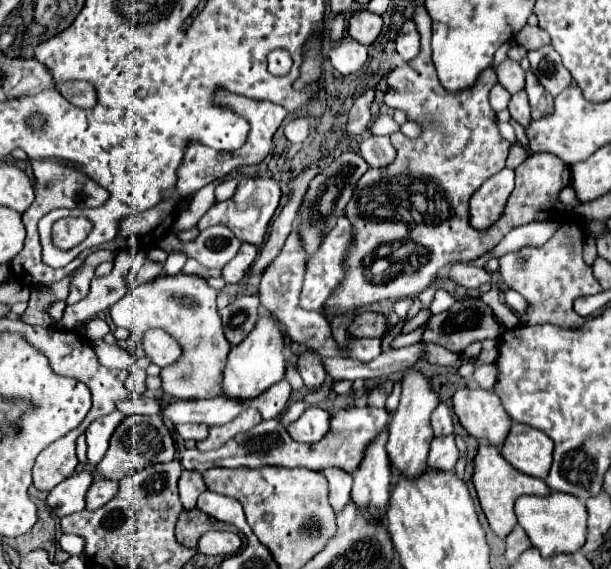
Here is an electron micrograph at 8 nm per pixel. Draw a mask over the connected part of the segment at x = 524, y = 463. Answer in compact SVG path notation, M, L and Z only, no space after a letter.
M514 423L500 453L518 471L546 479L552 463L552 447L554 443L548 435L532 429L530 425Z

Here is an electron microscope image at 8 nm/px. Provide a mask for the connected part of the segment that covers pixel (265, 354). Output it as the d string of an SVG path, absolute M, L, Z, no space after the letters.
M262 309L254 329L248 333L248 337L240 345L234 345L228 355L228 363L224 369L224 395L238 397L238 399L256 397L262 391L266 391L270 385L282 381L286 373L284 345L286 345L286 339L280 329L280 321L276 321L272 313Z

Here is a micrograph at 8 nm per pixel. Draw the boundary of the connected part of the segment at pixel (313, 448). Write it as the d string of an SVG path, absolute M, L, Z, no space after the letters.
M350 407L340 409L330 419L330 429L322 441L304 445L292 441L284 425L278 419L268 419L258 423L254 429L246 433L238 433L226 445L216 451L198 451L184 449L182 451L182 467L190 471L204 471L210 467L260 467L260 465L278 465L278 467L310 467L312 471L324 471L326 467L340 467L346 473L354 473L356 465L364 459L364 449L378 437L380 431L386 429L390 421L388 409L372 409L372 407Z

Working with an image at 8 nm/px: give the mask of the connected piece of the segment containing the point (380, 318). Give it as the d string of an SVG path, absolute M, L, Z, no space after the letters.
M362 311L354 319L350 333L356 337L380 337L388 329L388 317L384 313L372 313L372 311Z

